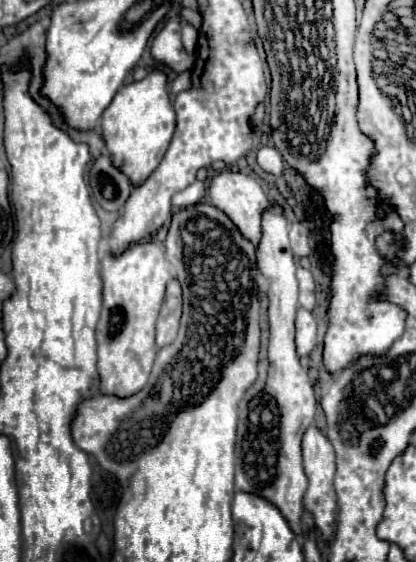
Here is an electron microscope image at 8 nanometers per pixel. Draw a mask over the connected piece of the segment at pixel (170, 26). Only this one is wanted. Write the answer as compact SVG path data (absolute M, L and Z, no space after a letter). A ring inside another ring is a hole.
M168 20L150 44L150 56L178 74L194 66L194 56L188 56L184 52L180 40L180 28L182 26L178 24L178 20Z

